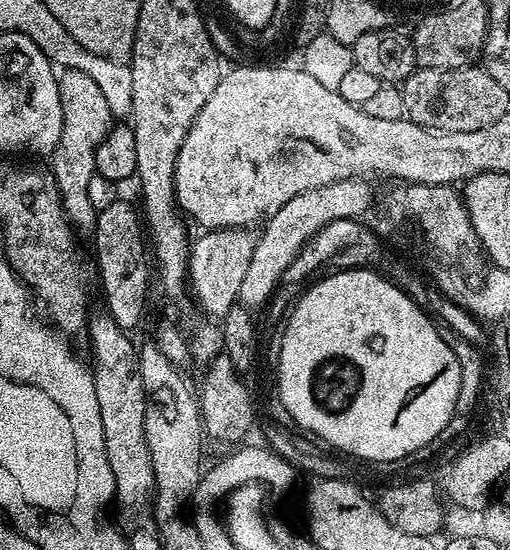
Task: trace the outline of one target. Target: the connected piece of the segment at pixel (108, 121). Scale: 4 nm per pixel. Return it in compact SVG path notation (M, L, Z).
M65 69L59 74L58 99L62 99L62 135L58 139L58 147L50 155L50 172L56 180L58 195L68 222L81 234L91 234L96 228L98 212L89 198L90 179L96 176L94 155L98 143L108 137L114 118L110 103L106 103L106 95L102 95L102 87L98 87L98 83L90 79L90 75L82 75L82 71L77 69Z

